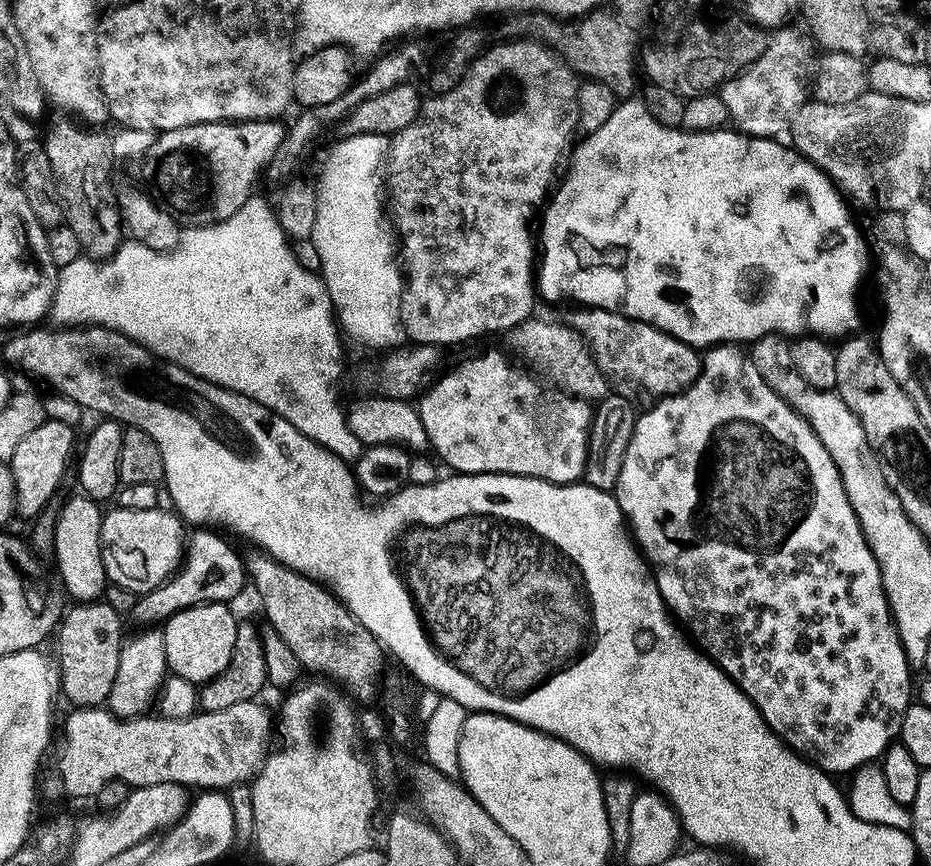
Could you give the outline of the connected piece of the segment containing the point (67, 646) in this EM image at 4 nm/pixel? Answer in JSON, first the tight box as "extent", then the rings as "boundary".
{"extent":[55,606,126,709],"boundary":[[[76,606],[60,621],[55,659],[60,670],[60,691],[73,709],[104,708],[118,679],[118,666],[126,643],[124,624],[112,608]]]}

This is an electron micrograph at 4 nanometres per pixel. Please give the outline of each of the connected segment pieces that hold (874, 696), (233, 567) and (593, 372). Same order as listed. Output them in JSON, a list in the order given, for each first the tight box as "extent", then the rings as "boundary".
[{"extent":[615,346,914,773],"boundary":[[[716,346],[711,352],[700,379],[691,388],[679,396],[659,401],[649,407],[652,409],[645,416],[643,413],[637,419],[626,460],[622,462],[615,498],[624,511],[635,543],[654,573],[668,611],[682,621],[687,635],[700,651],[748,695],[750,702],[754,702],[768,723],[768,729],[822,771],[855,773],[864,765],[875,765],[888,751],[899,737],[904,716],[914,700],[914,672],[908,666],[908,655],[892,618],[882,572],[854,514],[854,506],[850,506],[840,471],[814,430],[768,385],[755,360],[743,347]]]},{"extent":[132,530,246,626],"boundary":[[[196,530],[196,532],[187,537],[186,555],[184,562],[180,566],[180,571],[162,586],[158,586],[158,590],[153,592],[145,592],[139,597],[140,600],[133,610],[132,616],[138,623],[144,624],[140,626],[160,626],[165,622],[177,616],[179,612],[185,612],[191,608],[197,608],[199,604],[226,604],[231,605],[232,600],[236,600],[244,592],[244,580],[246,584],[246,573],[244,571],[244,561],[241,553],[235,552],[226,541],[223,535],[217,534],[212,530]]]},{"extent":[515,318,611,404],"boundary":[[[533,318],[527,324],[515,329],[516,348],[532,364],[540,368],[548,368],[555,383],[571,396],[585,400],[591,404],[600,403],[611,395],[611,383],[602,378],[596,355],[593,354],[587,340],[575,328],[564,324],[547,324],[541,318]]]}]

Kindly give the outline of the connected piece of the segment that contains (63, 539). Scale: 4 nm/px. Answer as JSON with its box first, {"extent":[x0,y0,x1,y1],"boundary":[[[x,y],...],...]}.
{"extent":[54,494,110,602],"boundary":[[[76,494],[76,497],[65,506],[59,509],[56,521],[56,546],[54,557],[56,564],[60,567],[60,576],[64,579],[64,588],[76,599],[76,602],[96,602],[104,592],[104,587],[109,587],[110,581],[104,566],[104,547],[100,542],[102,538],[102,526],[104,525],[105,513],[101,505],[95,500],[89,499],[83,494]]]}

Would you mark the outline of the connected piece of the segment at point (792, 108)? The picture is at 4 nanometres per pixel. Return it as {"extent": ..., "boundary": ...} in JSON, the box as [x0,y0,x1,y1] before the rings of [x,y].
{"extent":[722,30,818,141],"boundary":[[[792,30],[781,31],[780,38],[771,41],[760,60],[754,61],[722,88],[731,123],[745,136],[754,136],[757,140],[787,141],[787,136],[795,133],[802,110],[806,110],[810,103],[814,65],[818,60],[817,45],[811,35],[788,31]]]}

